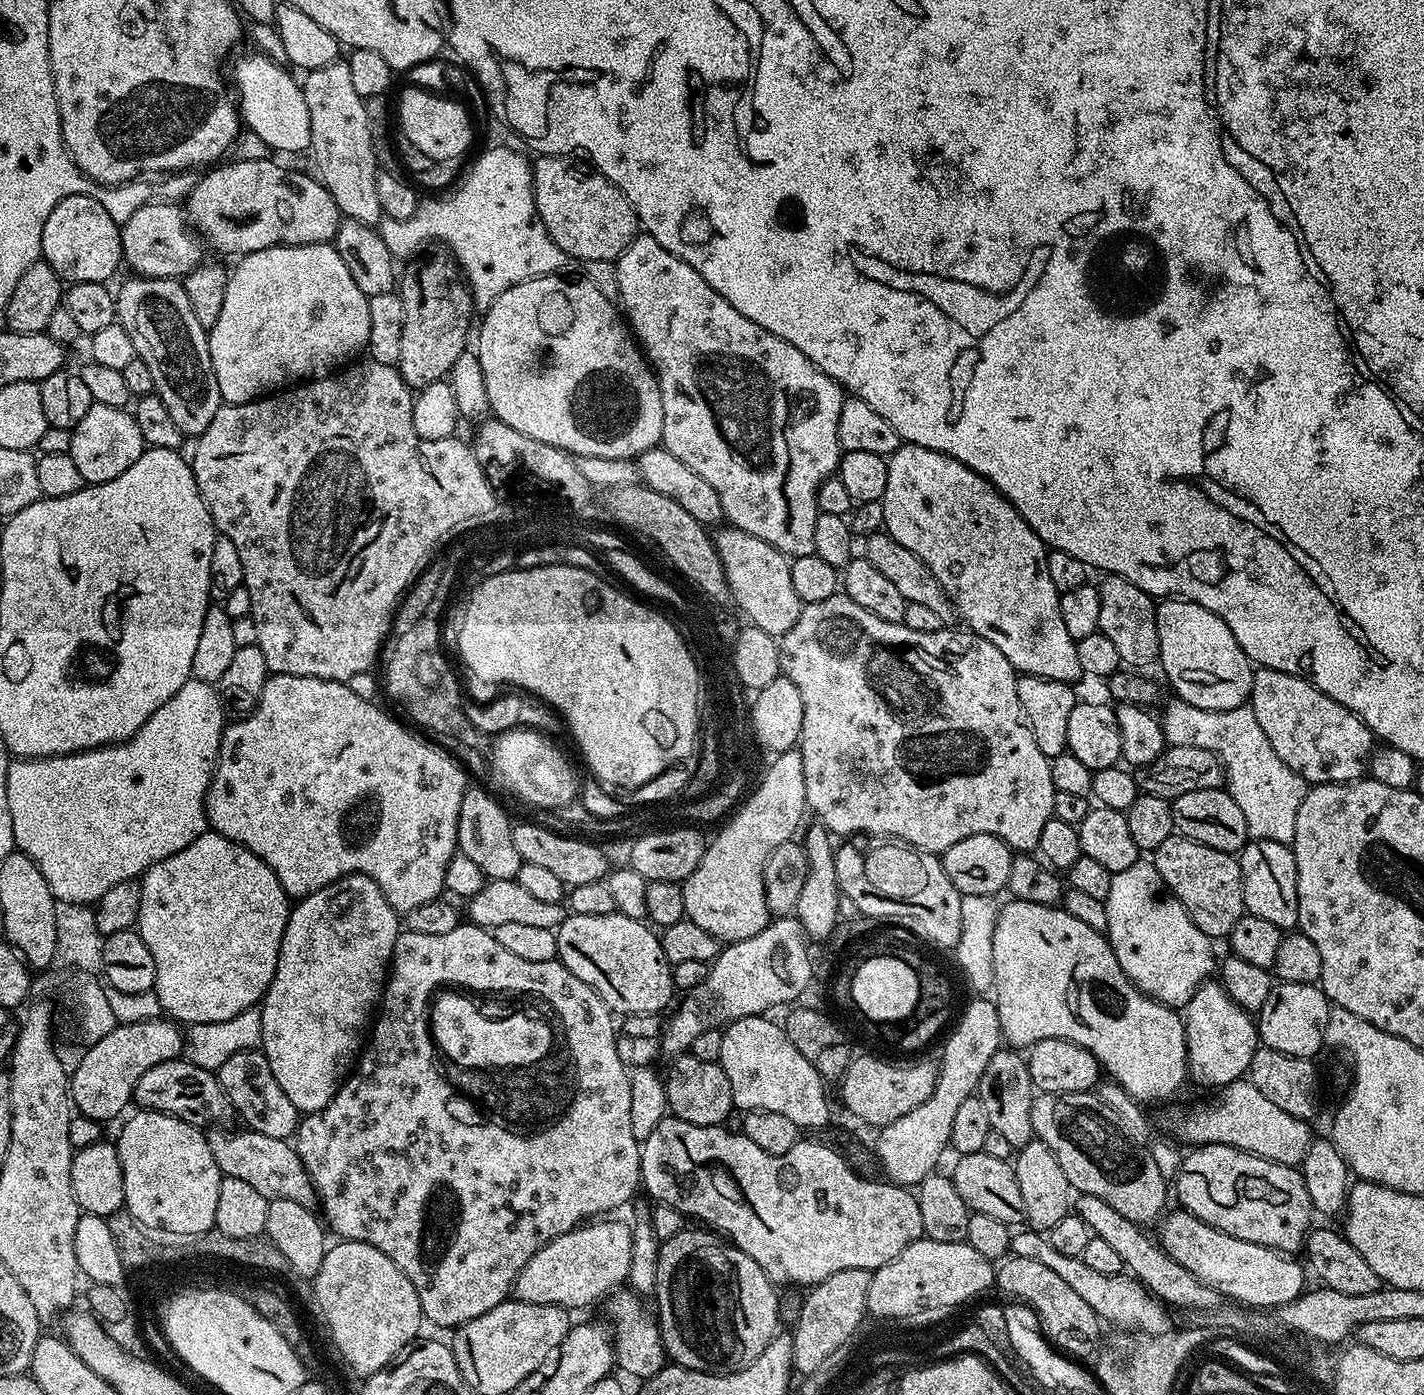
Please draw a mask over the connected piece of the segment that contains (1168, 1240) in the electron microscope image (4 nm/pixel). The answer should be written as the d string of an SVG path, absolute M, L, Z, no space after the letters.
M1183 1210L1169 1211L1159 1221L1158 1243L1174 1262L1182 1262L1198 1282L1214 1286L1225 1301L1237 1300L1237 1305L1252 1308L1279 1309L1281 1304L1296 1300L1305 1291L1304 1272L1291 1255L1275 1252L1273 1248L1258 1246L1254 1242L1242 1242Z

